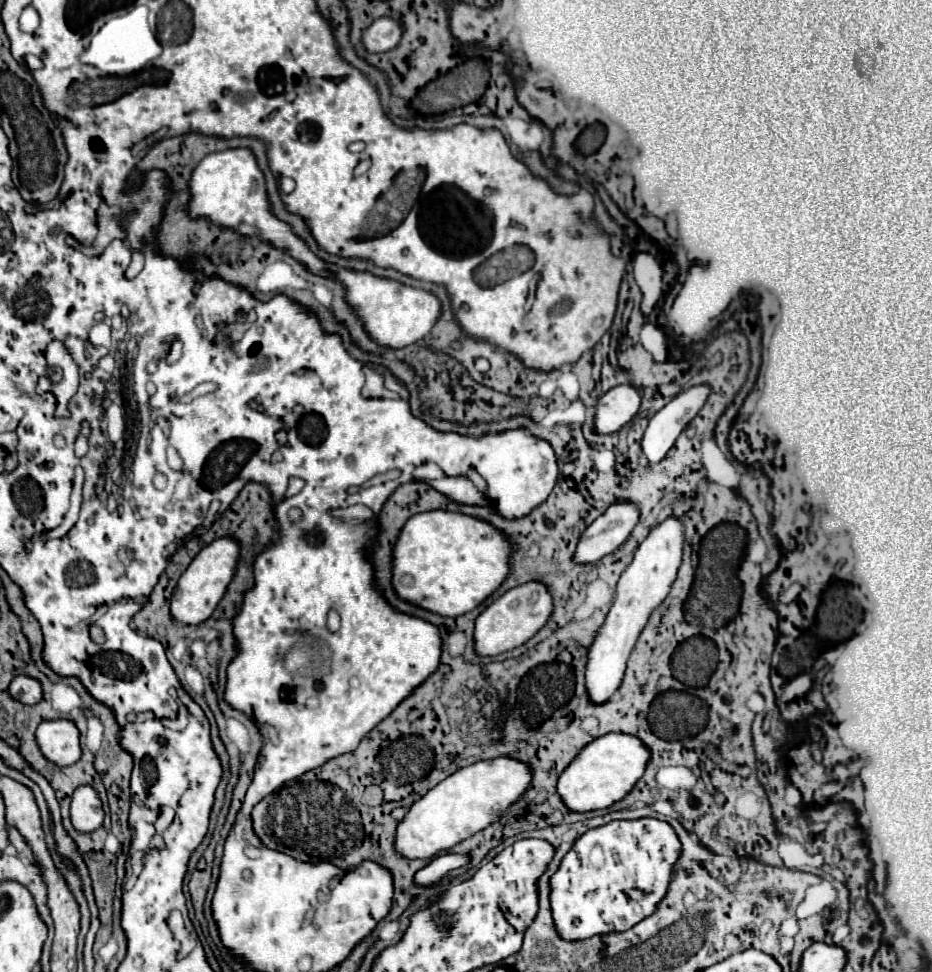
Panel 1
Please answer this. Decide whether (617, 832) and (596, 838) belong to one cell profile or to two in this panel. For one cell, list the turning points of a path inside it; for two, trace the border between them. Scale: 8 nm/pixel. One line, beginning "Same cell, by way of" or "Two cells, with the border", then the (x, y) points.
Same cell, by way of (606, 836)

